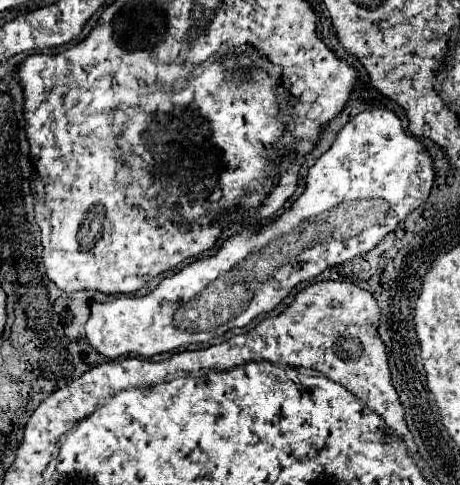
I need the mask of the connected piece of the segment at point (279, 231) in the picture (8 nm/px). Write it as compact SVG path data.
M374 108L374 110L364 110L362 114L354 116L342 130L340 134L336 136L332 148L322 156L318 158L318 162L308 170L308 178L306 178L306 190L304 194L294 202L292 210L290 212L284 212L280 216L280 220L264 226L260 232L252 232L252 230L242 230L240 234L228 238L222 248L211 257L204 258L204 260L198 260L190 266L184 266L180 272L176 272L174 276L168 276L164 278L156 290L152 290L150 294L146 296L122 296L122 298L116 298L112 302L106 302L106 304L92 304L92 314L90 314L90 320L86 322L86 338L88 338L88 344L100 352L102 356L106 356L108 360L116 360L120 356L126 356L126 354L140 354L140 356L156 356L156 354L162 354L162 352L172 352L180 346L188 346L188 344L204 344L204 342L210 342L212 338L232 330L232 328L242 328L246 326L248 322L252 322L254 318L270 312L272 308L276 308L284 298L286 294L300 282L308 282L312 278L316 278L318 274L322 274L328 266L334 266L334 264L342 264L346 260L352 260L368 250L372 250L386 234L390 234L398 222L402 222L412 210L416 210L430 194L430 188L434 184L434 160L430 156L430 152L426 150L426 146L414 138L414 136L408 136L402 126L400 126L400 118L390 112L390 110L382 110L382 108Z

